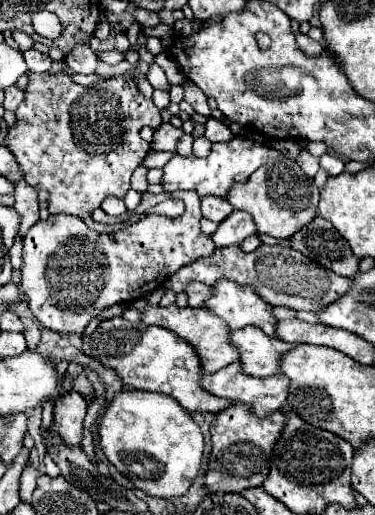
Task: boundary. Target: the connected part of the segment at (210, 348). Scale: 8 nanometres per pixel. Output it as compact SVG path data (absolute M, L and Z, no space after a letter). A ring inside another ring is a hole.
M145 299L135 301L133 305L143 311L141 321L143 321L145 325L167 327L167 329L173 331L175 335L179 335L179 337L183 337L185 341L189 341L189 343L197 349L197 353L199 353L199 357L201 357L201 361L203 361L205 373L215 373L215 371L219 371L219 369L223 369L223 367L227 367L229 363L233 363L233 361L239 359L239 353L235 353L235 345L231 345L231 341L229 341L231 329L227 329L227 325L223 325L223 321L219 321L219 317L215 317L215 313L211 313L209 309L203 309L203 307L197 307L197 309L193 309L193 307L183 307L183 309L181 309L181 307L177 307L175 303L169 305L169 307L159 307L159 305L153 307L153 305L147 305Z

